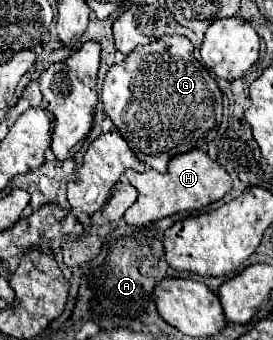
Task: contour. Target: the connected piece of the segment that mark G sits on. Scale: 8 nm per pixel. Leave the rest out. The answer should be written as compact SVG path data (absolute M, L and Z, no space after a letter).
M181 34L139 46L121 64L113 64L103 80L101 102L137 158L157 172L165 172L167 162L181 152L191 148L207 150L217 136L223 110L215 78L195 58L191 40Z

